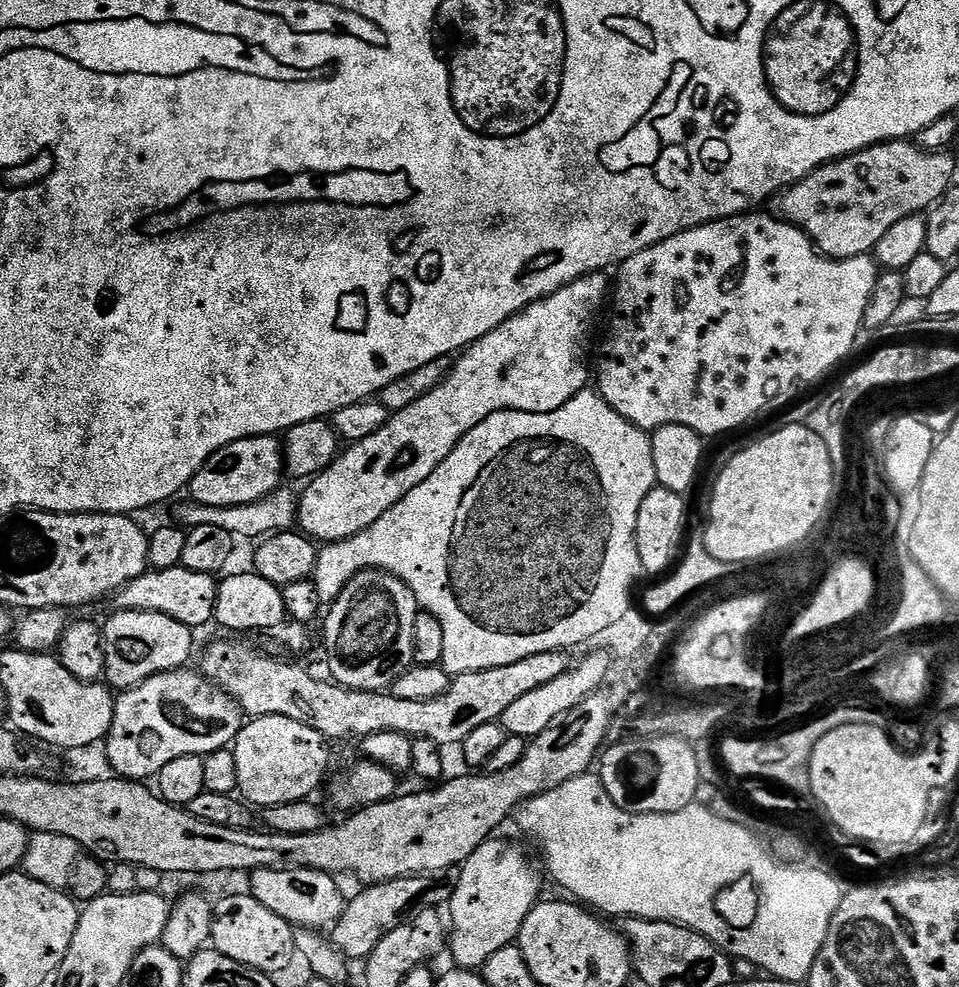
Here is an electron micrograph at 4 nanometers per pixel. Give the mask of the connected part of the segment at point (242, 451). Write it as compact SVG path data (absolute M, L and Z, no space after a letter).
M275 435L251 436L215 452L208 463L194 474L191 499L202 507L242 507L264 500L281 487L286 461L281 441Z

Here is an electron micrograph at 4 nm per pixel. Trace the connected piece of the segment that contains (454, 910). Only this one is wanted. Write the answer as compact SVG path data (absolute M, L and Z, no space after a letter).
M489 838L466 858L464 864L459 865L460 877L456 880L456 889L451 889L450 899L446 905L447 915L450 917L450 952L457 969L480 970L483 969L486 958L502 950L502 946L513 943L522 930L522 922L530 914L530 910L541 899L540 876L532 869L532 860L516 844L508 840Z

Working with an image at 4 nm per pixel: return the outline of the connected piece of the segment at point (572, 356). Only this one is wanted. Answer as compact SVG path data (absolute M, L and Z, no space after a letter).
M594 272L590 276L583 276L582 279L576 280L573 284L568 284L564 288L558 289L554 294L550 294L545 300L534 302L528 308L523 308L517 316L511 316L506 322L502 322L502 326L495 328L490 334L486 334L478 342L471 344L469 348L459 353L457 362L453 368L447 369L446 375L440 383L434 385L430 391L422 398L418 398L418 402L414 402L410 406L406 406L406 410L401 412L393 412L389 415L388 420L382 426L382 430L378 430L374 434L370 434L370 438L362 438L361 440L349 443L348 448L339 453L339 456L324 471L318 475L311 477L307 481L308 484L304 488L304 493L298 496L298 528L303 535L307 536L313 542L319 542L321 545L333 544L339 540L350 538L354 534L358 534L362 530L366 530L370 526L374 526L374 522L378 522L378 518L382 518L382 514L386 514L386 510L390 510L402 498L406 498L406 494L410 494L410 490L414 490L414 486L418 486L422 482L426 482L426 478L430 478L430 474L434 474L434 470L438 470L438 466L445 458L452 453L454 446L466 434L470 434L470 430L474 430L474 426L478 426L482 422L486 422L486 418L490 418L490 414L498 414L499 412L553 412L562 406L566 406L566 402L570 402L579 394L585 391L590 384L590 372L588 376L588 343L592 340L592 327L596 324L596 319L600 316L600 307L605 307L606 296L604 300L604 291L609 291L610 280L604 272Z

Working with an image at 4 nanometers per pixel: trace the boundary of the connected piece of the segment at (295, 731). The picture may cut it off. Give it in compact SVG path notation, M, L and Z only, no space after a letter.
M258 716L249 719L234 741L239 795L249 805L257 804L260 810L309 799L313 795L311 792L320 783L323 785L329 775L328 748L329 741L318 734L318 730L294 722L294 718Z

